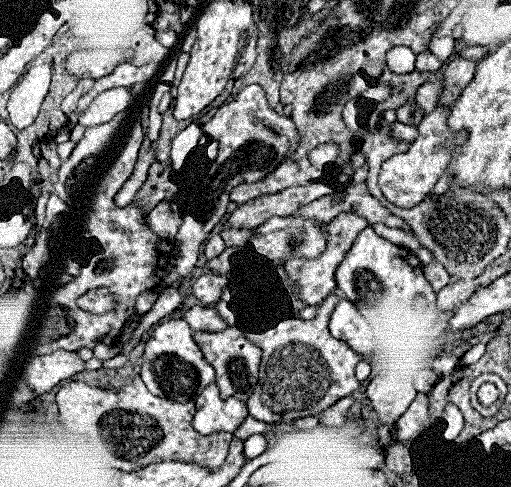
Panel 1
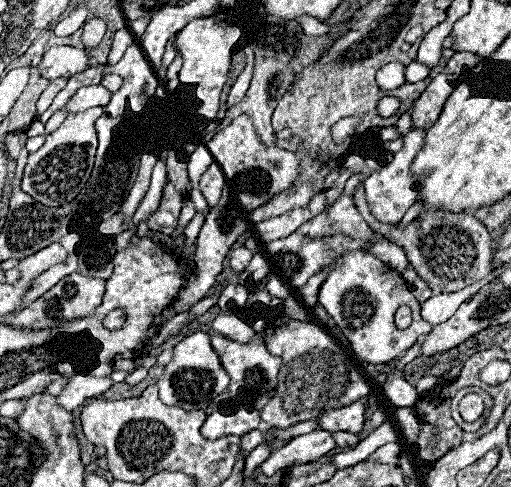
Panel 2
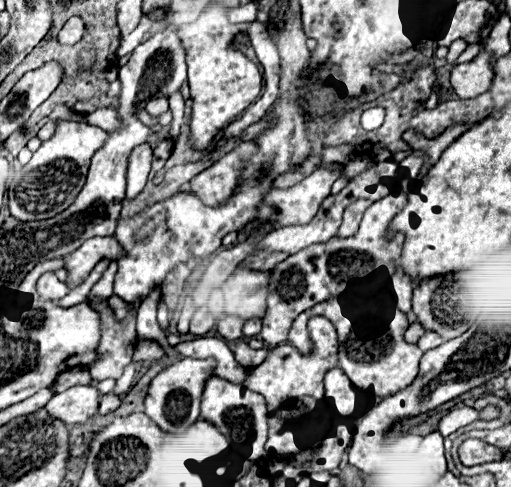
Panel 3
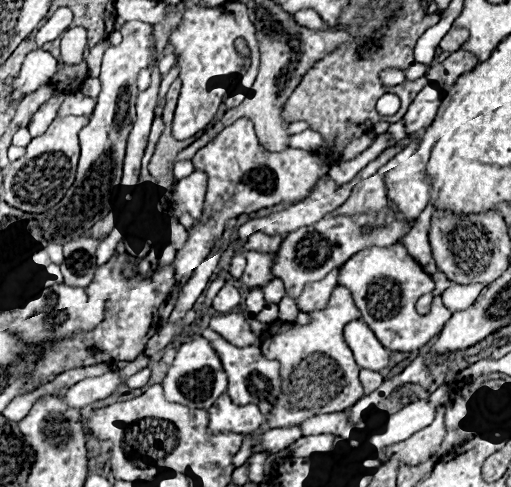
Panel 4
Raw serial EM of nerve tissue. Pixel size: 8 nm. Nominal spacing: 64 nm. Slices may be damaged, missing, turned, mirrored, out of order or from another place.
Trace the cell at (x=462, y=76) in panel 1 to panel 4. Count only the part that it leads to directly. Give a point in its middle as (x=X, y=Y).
(x=420, y=114)

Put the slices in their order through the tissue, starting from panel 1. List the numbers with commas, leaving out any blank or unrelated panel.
1, 2, 4, 3

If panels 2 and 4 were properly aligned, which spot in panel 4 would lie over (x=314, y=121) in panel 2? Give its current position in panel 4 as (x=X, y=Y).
(x=319, y=117)

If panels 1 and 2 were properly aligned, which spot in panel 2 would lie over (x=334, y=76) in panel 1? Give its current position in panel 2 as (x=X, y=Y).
(x=325, y=100)

